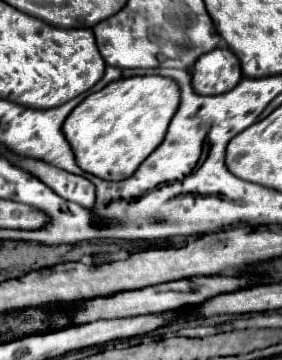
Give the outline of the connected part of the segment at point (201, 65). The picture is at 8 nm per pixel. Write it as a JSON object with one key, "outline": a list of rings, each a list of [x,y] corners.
{"outline":[[[216,47],[194,63],[192,87],[200,95],[226,93],[234,89],[240,79],[240,63],[228,47]]]}

